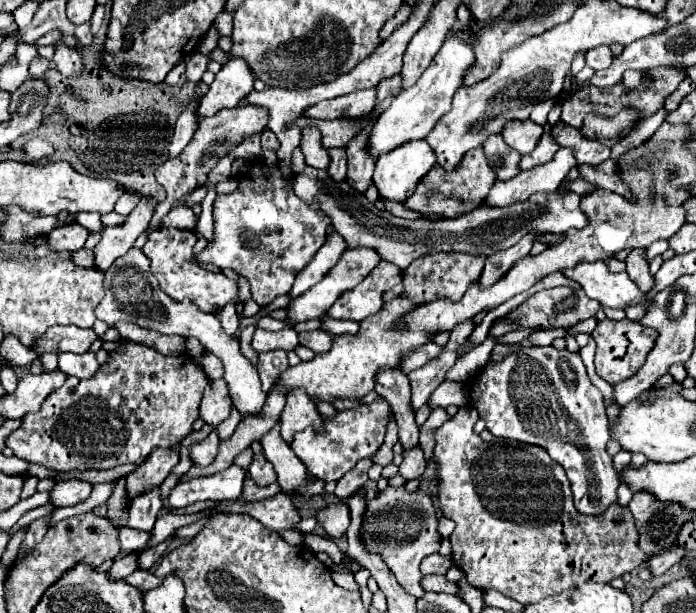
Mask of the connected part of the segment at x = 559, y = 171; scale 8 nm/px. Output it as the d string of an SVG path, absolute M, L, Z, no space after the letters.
M560 148L548 164L540 164L526 172L520 172L512 180L496 180L488 196L482 200L486 206L510 206L528 200L536 192L554 192L560 182L568 176L570 168L576 166L570 148Z

